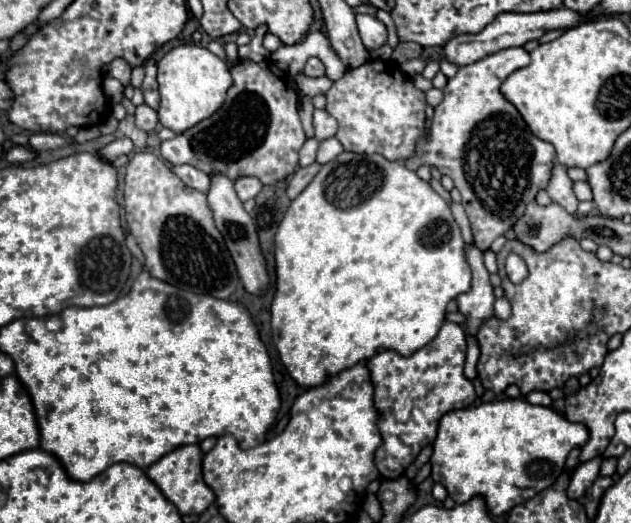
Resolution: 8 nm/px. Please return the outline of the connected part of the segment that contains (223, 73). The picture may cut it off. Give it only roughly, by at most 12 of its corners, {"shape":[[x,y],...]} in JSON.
{"shape":[[183,44],[159,62],[159,122],[175,134],[215,114],[227,62]]}

